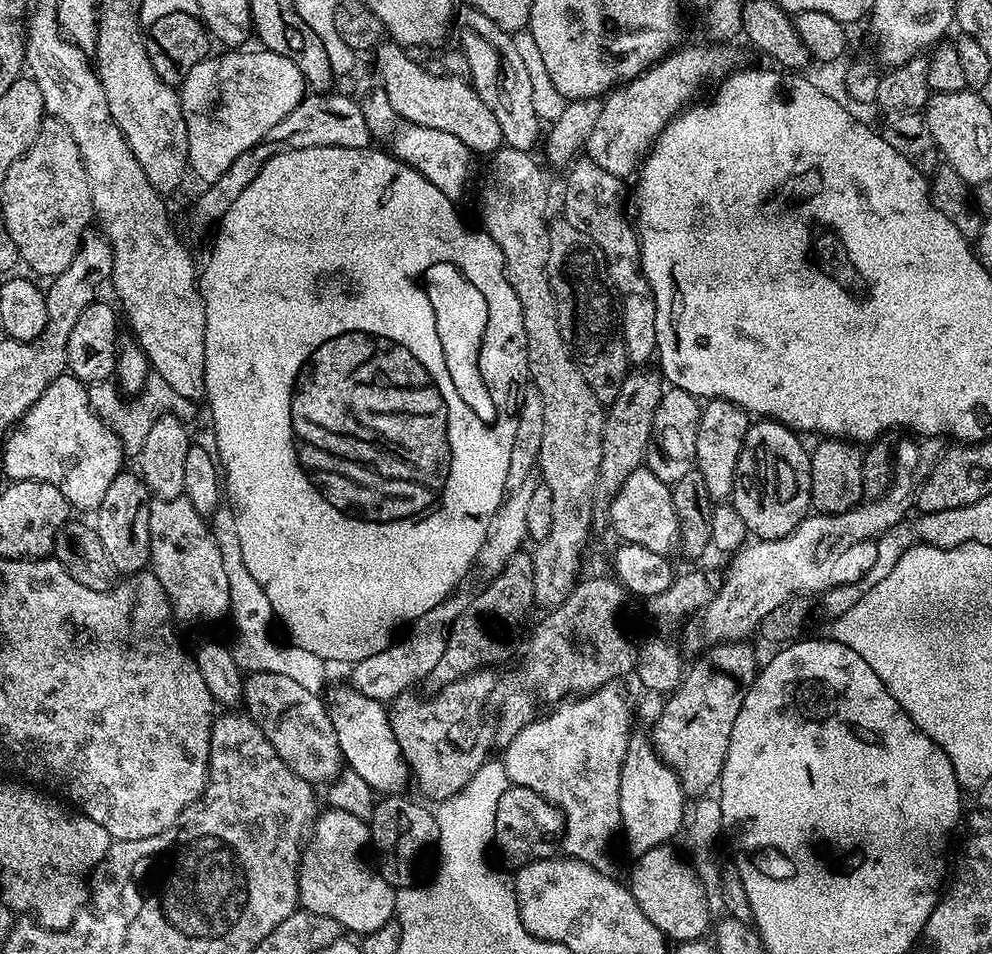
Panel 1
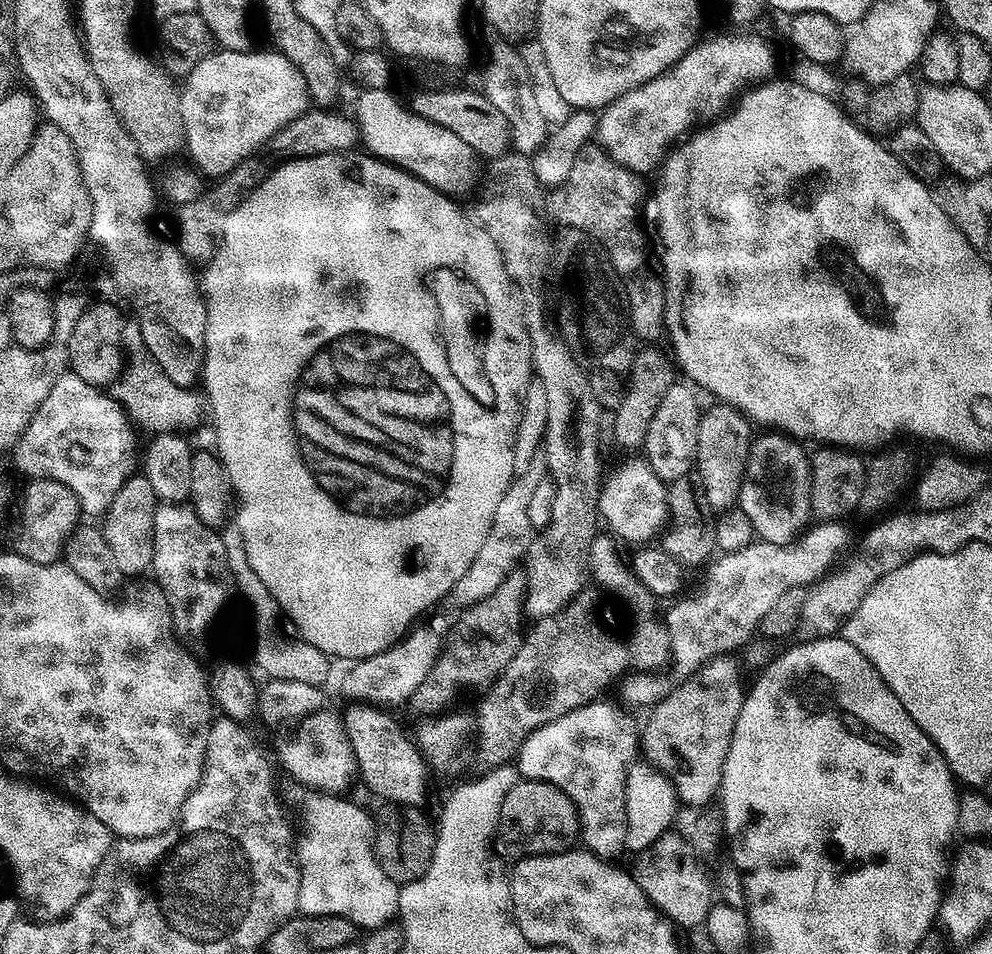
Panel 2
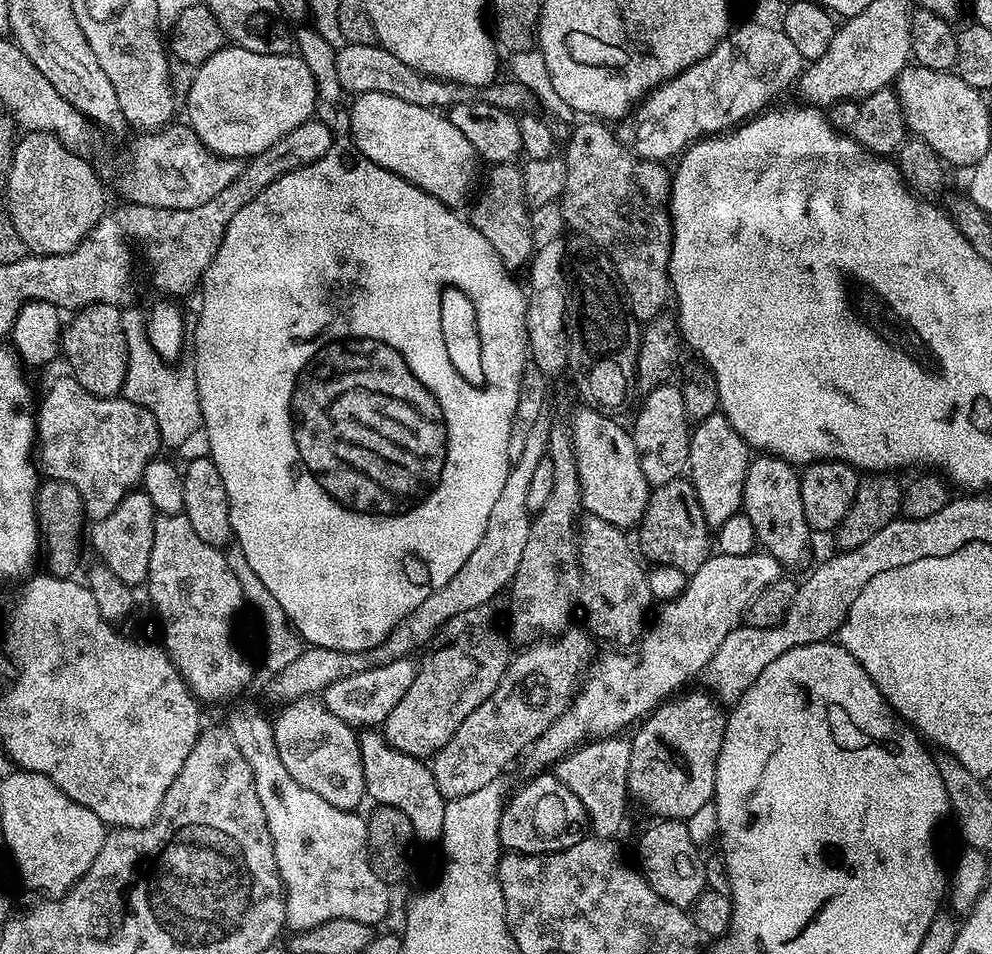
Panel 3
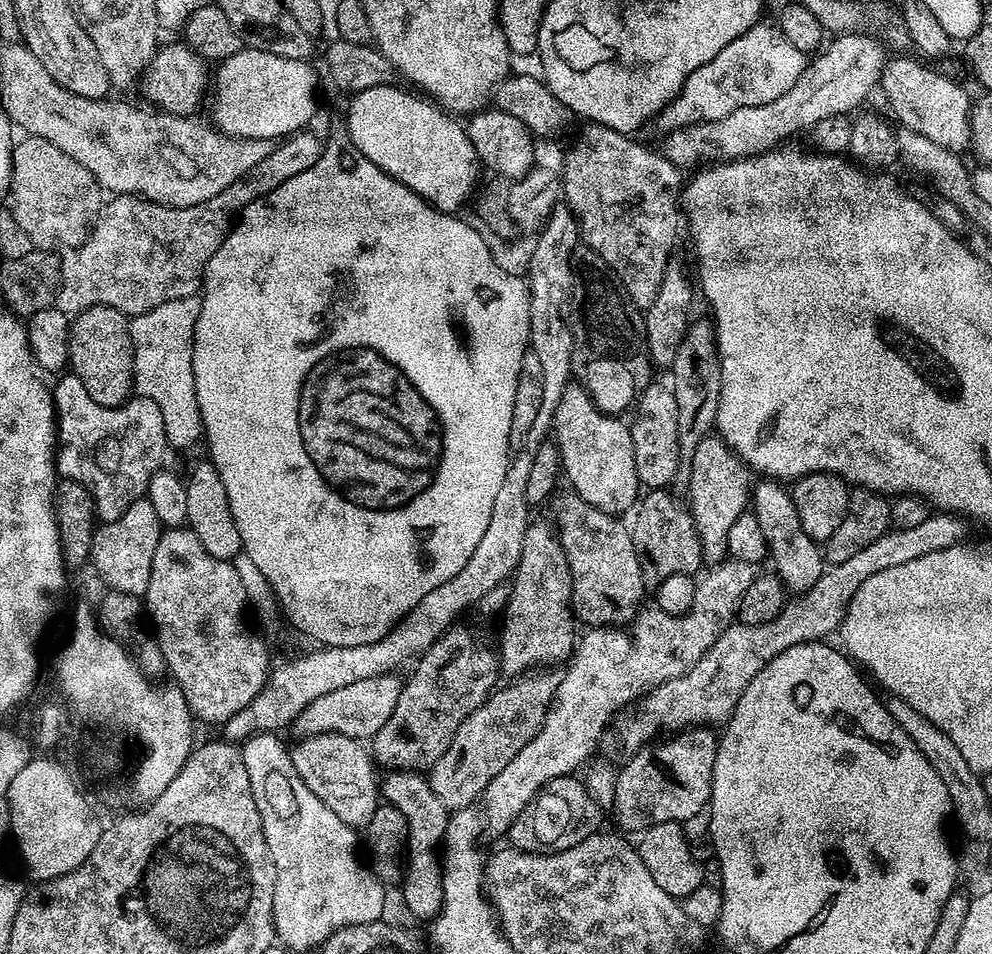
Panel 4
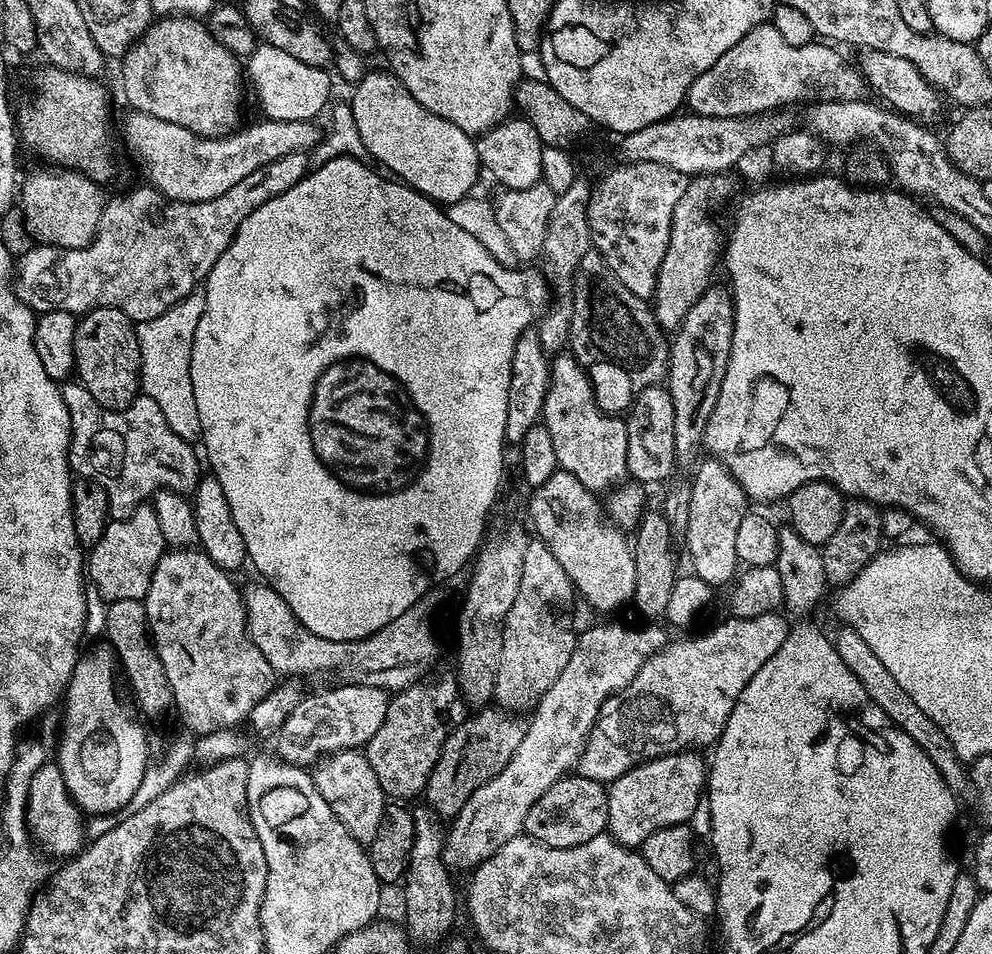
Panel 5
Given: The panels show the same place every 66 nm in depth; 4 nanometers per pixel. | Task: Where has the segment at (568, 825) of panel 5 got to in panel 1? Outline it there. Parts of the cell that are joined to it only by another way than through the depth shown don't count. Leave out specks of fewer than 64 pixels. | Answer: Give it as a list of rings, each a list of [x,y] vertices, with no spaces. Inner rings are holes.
[[[510,786],[502,794],[498,802],[498,810],[494,814],[494,848],[497,848],[512,866],[519,866],[537,858],[548,858],[553,855],[552,847],[561,843],[564,834],[564,813],[556,805],[551,804],[542,794],[529,788]]]

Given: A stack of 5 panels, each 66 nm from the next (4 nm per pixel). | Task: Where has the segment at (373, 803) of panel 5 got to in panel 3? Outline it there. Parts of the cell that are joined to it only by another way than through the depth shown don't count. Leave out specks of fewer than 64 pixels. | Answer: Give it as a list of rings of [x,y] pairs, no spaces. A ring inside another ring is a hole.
[[[310,696],[285,703],[281,708],[284,709],[272,720],[272,729],[278,758],[282,758],[282,766],[286,766],[290,778],[294,778],[298,786],[306,786],[306,790],[314,790],[314,794],[326,798],[330,806],[338,806],[347,812],[359,809],[359,804],[365,803],[366,793],[357,729],[336,717],[319,699]]]

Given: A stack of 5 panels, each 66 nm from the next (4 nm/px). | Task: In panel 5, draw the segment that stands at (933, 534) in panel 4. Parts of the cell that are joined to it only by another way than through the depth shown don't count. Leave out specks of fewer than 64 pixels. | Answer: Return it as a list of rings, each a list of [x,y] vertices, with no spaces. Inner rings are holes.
[[[775,611],[758,618],[732,616],[697,640],[673,639],[653,656],[649,656],[638,674],[634,674],[634,678],[621,692],[614,692],[605,698],[588,741],[584,743],[580,760],[575,764],[575,771],[591,780],[611,782],[622,778],[626,770],[646,760],[696,750],[701,747],[699,744],[715,745],[750,678],[762,670],[764,663],[788,637],[789,621],[780,615],[779,611]]]

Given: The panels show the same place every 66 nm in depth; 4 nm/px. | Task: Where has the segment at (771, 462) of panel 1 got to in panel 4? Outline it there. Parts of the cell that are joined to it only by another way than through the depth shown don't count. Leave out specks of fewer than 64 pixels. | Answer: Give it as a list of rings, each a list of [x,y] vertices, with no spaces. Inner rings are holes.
[[[760,478],[755,481],[750,492],[750,510],[762,525],[762,534],[766,534],[767,559],[772,560],[775,575],[780,577],[789,593],[799,594],[810,590],[818,578],[826,571],[826,561],[821,545],[802,530],[798,519],[798,510],[794,510],[794,498],[791,491],[781,481]]]

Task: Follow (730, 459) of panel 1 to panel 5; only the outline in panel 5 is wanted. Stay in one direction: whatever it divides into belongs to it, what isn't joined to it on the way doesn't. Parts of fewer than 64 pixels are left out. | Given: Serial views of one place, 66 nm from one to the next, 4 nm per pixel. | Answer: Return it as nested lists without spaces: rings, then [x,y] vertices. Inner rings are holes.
[[[715,458],[707,459],[701,462],[696,476],[691,477],[688,521],[682,530],[682,536],[685,546],[688,547],[688,560],[692,563],[691,571],[695,576],[713,586],[724,583],[727,585],[738,572],[734,534],[738,534],[738,526],[750,510],[750,501],[725,464]]]

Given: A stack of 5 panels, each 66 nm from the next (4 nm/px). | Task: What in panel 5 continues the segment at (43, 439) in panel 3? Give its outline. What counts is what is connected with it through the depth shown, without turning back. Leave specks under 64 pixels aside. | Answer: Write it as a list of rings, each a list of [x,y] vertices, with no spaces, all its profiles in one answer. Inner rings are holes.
[[[68,382],[63,385],[64,401],[70,414],[70,426],[73,436],[68,447],[68,466],[77,477],[96,480],[108,491],[108,515],[113,520],[127,516],[149,498],[155,497],[159,488],[172,488],[185,494],[195,493],[202,475],[202,460],[191,443],[183,440],[166,422],[166,414],[158,403],[150,397],[140,394],[136,401],[123,412],[114,412],[111,408],[103,408],[99,402],[79,382]]]

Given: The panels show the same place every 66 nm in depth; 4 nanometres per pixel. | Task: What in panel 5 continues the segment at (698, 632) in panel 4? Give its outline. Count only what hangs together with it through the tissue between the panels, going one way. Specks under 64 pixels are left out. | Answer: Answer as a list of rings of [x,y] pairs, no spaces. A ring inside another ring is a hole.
[[[648,622],[643,626],[645,628],[636,629],[623,628],[620,624],[600,624],[597,628],[586,629],[585,632],[583,629],[577,635],[574,654],[570,654],[570,662],[566,662],[554,686],[550,686],[544,697],[537,700],[536,707],[531,713],[532,721],[527,721],[522,742],[518,742],[518,750],[512,755],[510,762],[506,762],[503,770],[494,778],[490,778],[490,782],[478,786],[478,790],[470,794],[466,806],[462,806],[459,814],[451,817],[449,824],[452,825],[447,825],[442,853],[444,863],[449,869],[477,868],[499,848],[506,846],[510,838],[523,833],[526,814],[530,814],[530,806],[534,806],[534,802],[538,802],[538,798],[542,798],[542,794],[546,794],[546,790],[550,790],[550,786],[554,786],[554,782],[567,775],[580,760],[584,743],[588,741],[588,735],[600,713],[600,708],[604,705],[605,698],[614,692],[621,692],[634,678],[634,674],[638,674],[644,661],[669,643],[670,636],[659,628],[659,623]]]

